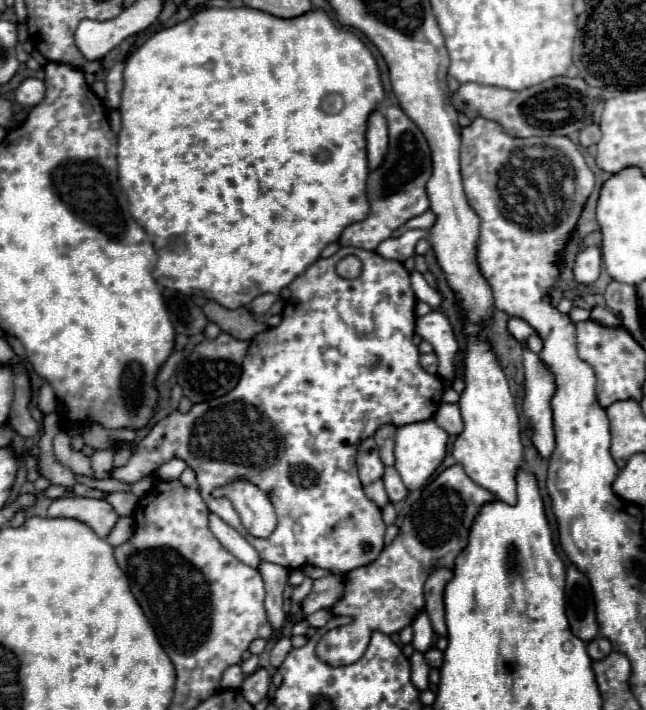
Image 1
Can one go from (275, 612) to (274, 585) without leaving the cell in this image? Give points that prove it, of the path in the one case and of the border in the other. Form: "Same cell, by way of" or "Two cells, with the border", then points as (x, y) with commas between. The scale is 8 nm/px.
Same cell, by way of (269, 606)

